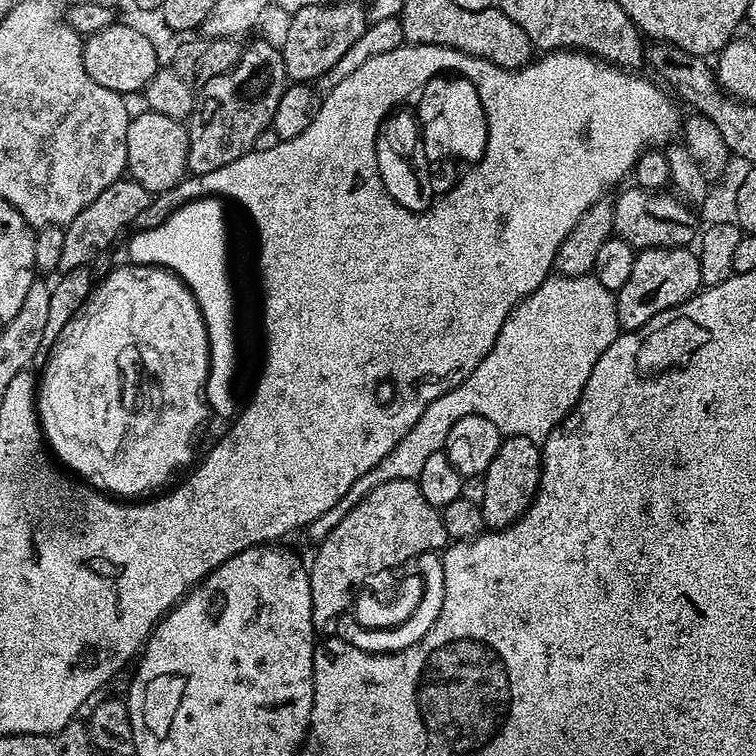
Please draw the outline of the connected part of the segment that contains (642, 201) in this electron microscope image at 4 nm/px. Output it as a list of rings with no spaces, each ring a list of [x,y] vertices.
[[[629,186],[620,197],[615,197],[612,206],[612,231],[634,250],[683,248],[691,245],[698,236],[696,216],[692,212],[695,211],[689,205],[667,191]]]

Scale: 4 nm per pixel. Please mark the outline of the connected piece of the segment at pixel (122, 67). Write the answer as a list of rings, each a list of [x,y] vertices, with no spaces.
[[[125,22],[111,24],[106,26],[106,30],[98,30],[93,36],[87,37],[82,62],[86,66],[86,74],[90,74],[98,86],[106,86],[106,90],[121,94],[143,92],[162,64],[150,40],[132,30]]]

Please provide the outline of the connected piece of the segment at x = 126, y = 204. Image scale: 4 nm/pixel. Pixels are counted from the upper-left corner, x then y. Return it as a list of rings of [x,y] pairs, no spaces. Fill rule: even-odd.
[[[121,178],[114,181],[78,218],[74,218],[64,228],[64,237],[62,238],[62,258],[60,259],[59,271],[61,273],[69,272],[75,268],[89,267],[95,256],[100,256],[120,235],[124,228],[131,229],[136,219],[148,208],[150,194],[143,188],[137,180],[131,178]]]

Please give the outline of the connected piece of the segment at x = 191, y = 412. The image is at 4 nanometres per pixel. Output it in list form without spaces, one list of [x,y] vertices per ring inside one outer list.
[[[124,262],[121,268],[116,268],[104,281],[97,283],[89,294],[88,300],[66,322],[62,334],[48,351],[48,361],[42,366],[38,376],[38,395],[36,410],[40,417],[42,435],[50,449],[51,455],[69,473],[75,474],[81,481],[87,482],[91,487],[116,498],[140,498],[143,492],[155,493],[179,468],[187,469],[193,463],[192,439],[200,428],[206,413],[206,385],[208,383],[208,331],[192,297],[187,284],[174,272],[167,268],[158,268],[151,264],[133,264]]]

